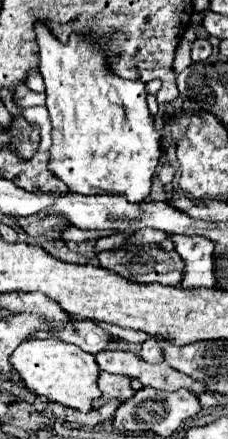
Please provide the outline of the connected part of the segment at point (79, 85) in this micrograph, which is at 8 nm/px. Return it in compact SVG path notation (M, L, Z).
M35 22L37 44L39 44L39 70L45 80L47 110L53 124L53 146L49 150L49 170L61 178L69 192L77 194L125 194L129 202L143 202L151 190L151 178L155 174L161 156L161 130L147 108L147 92L141 80L125 80L115 74L109 64L107 44L99 42L93 34L73 32L69 42L59 42L57 36L45 26L45 22Z

